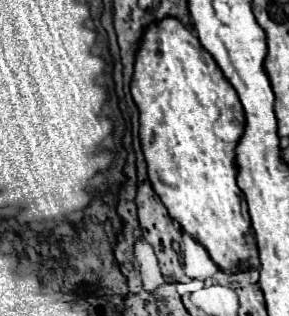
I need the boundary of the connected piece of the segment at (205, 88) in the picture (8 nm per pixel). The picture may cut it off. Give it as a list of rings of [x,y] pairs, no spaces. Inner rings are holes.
[[[163,17],[145,29],[145,39],[141,39],[141,51],[137,51],[135,59],[131,95],[141,115],[139,135],[147,159],[149,181],[169,215],[209,251],[217,267],[225,271],[247,267],[247,259],[257,253],[257,247],[249,237],[251,221],[247,203],[235,181],[235,145],[245,127],[243,107],[215,59],[201,47],[197,35],[179,19]]]

